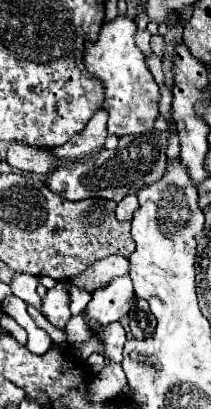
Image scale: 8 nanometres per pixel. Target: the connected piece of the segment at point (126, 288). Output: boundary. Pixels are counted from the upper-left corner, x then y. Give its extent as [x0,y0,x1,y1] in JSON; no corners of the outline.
[87,275,135,324]

